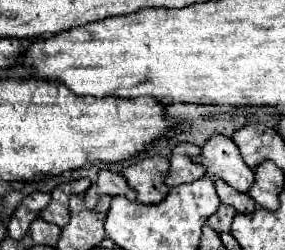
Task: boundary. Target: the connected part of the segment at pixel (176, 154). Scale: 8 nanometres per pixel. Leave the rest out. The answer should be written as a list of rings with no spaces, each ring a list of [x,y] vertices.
[[[175,144],[173,146],[173,152],[171,152],[171,166],[169,166],[169,174],[165,178],[165,184],[169,188],[173,186],[179,186],[179,184],[185,184],[185,182],[195,182],[199,178],[205,176],[203,172],[203,166],[193,162],[193,158],[201,154],[201,148],[195,146],[195,144]]]

